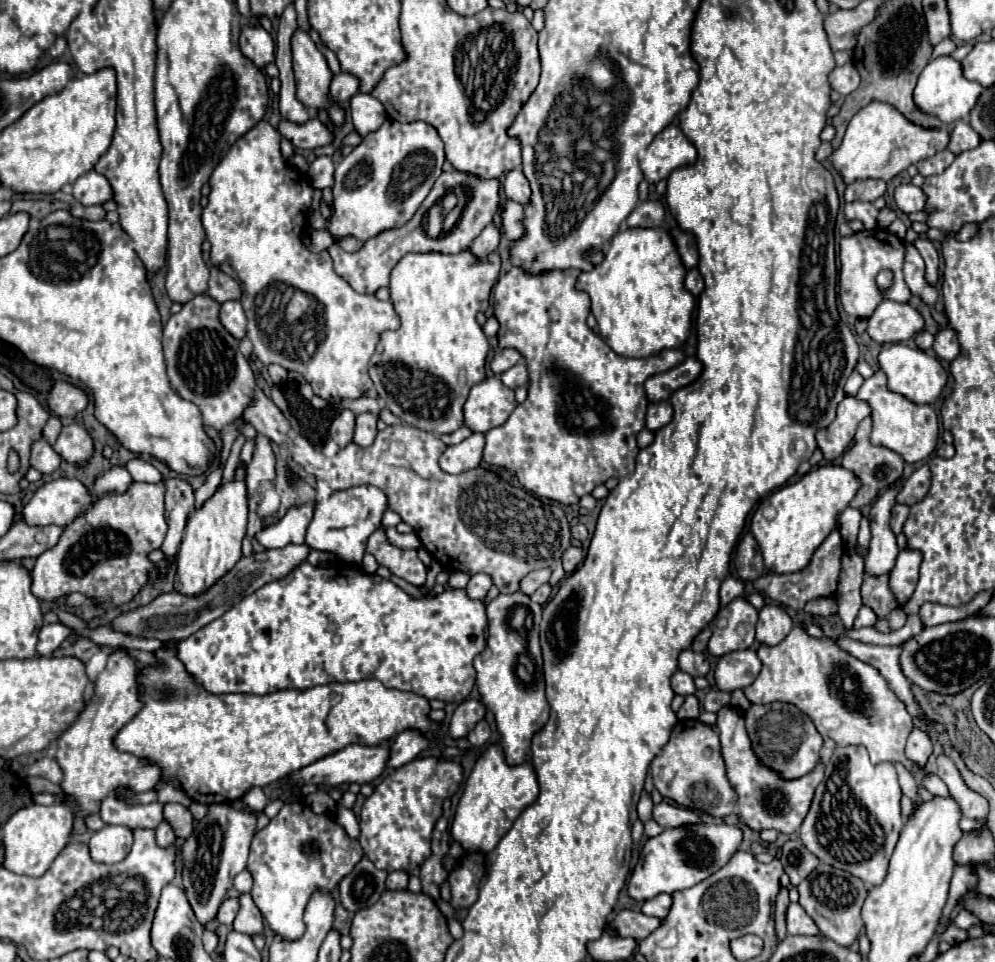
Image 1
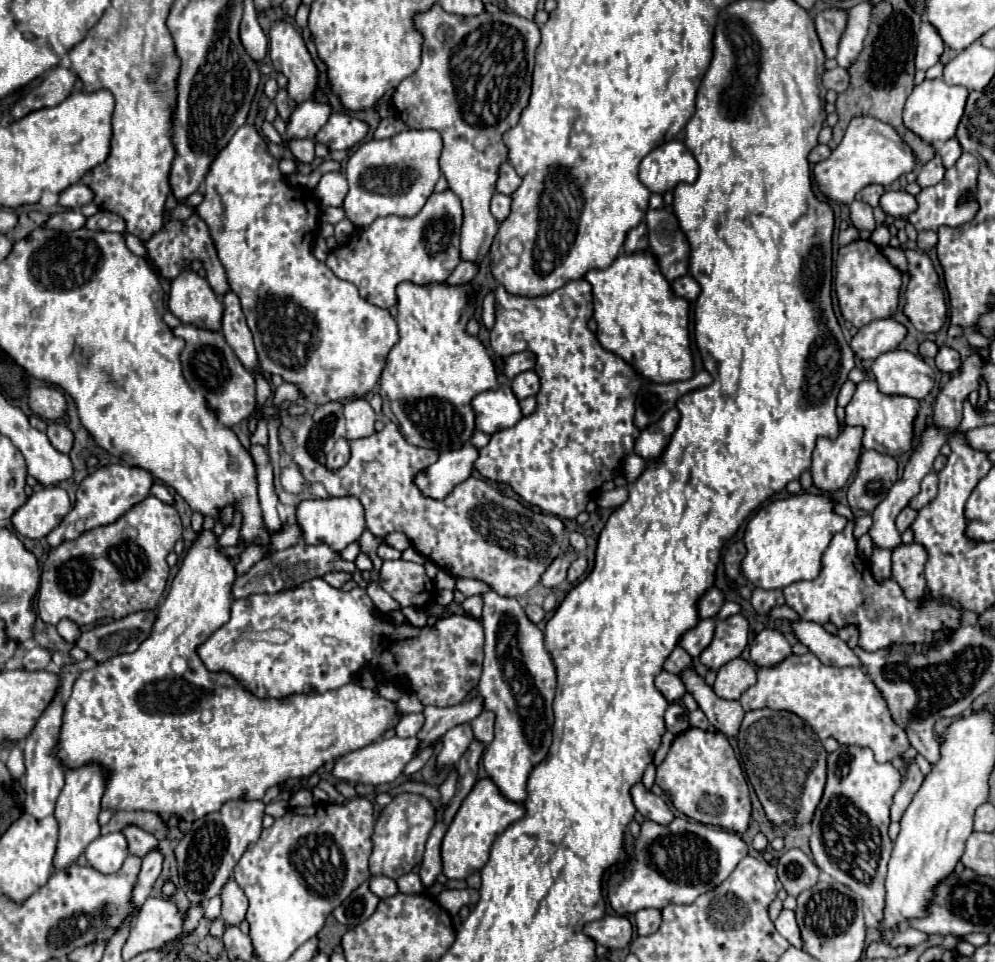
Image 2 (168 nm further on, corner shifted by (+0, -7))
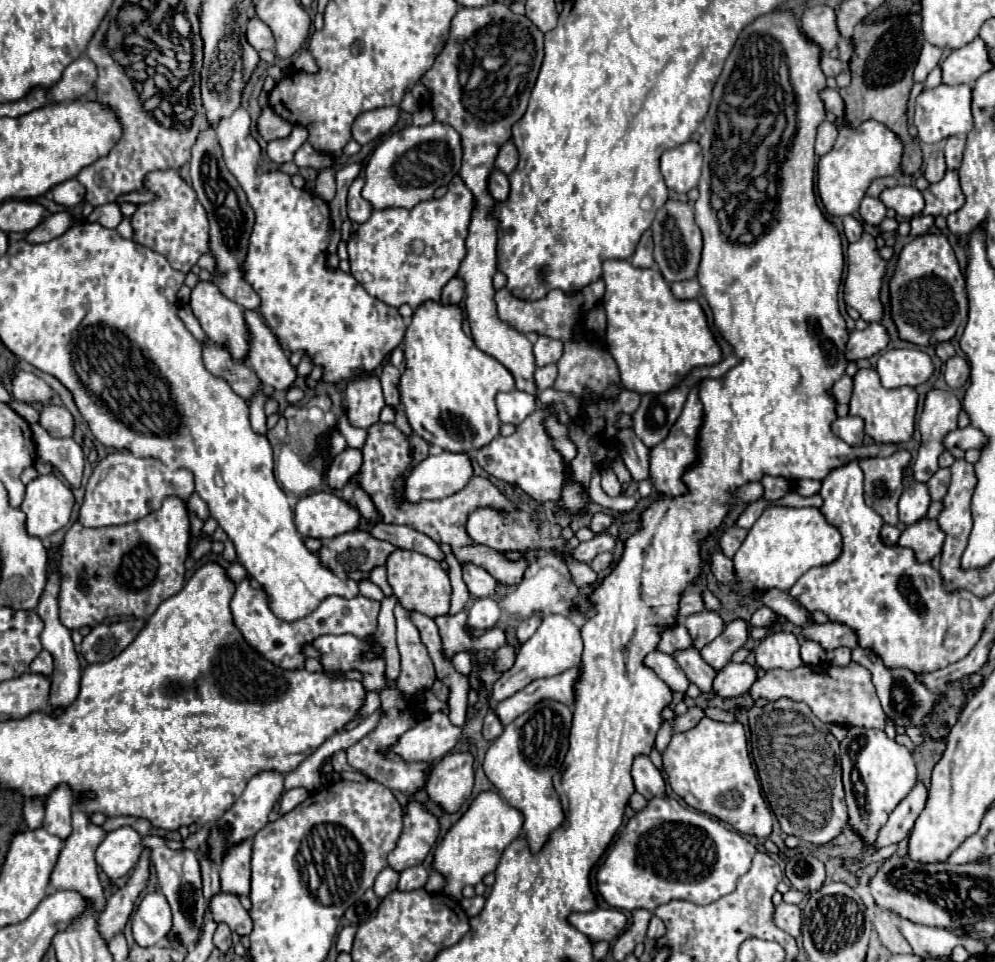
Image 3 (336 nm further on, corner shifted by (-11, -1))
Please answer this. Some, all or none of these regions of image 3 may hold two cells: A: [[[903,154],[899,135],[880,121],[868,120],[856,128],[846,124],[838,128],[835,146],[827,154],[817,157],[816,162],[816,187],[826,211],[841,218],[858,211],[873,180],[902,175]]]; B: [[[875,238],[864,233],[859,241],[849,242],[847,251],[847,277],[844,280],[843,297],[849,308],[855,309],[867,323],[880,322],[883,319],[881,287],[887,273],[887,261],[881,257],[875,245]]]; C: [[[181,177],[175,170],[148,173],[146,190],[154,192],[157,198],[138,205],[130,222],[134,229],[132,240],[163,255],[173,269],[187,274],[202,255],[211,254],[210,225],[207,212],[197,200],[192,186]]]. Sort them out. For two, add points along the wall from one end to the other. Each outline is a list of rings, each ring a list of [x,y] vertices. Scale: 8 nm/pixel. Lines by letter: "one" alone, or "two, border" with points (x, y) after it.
A: one
B: one
C: one

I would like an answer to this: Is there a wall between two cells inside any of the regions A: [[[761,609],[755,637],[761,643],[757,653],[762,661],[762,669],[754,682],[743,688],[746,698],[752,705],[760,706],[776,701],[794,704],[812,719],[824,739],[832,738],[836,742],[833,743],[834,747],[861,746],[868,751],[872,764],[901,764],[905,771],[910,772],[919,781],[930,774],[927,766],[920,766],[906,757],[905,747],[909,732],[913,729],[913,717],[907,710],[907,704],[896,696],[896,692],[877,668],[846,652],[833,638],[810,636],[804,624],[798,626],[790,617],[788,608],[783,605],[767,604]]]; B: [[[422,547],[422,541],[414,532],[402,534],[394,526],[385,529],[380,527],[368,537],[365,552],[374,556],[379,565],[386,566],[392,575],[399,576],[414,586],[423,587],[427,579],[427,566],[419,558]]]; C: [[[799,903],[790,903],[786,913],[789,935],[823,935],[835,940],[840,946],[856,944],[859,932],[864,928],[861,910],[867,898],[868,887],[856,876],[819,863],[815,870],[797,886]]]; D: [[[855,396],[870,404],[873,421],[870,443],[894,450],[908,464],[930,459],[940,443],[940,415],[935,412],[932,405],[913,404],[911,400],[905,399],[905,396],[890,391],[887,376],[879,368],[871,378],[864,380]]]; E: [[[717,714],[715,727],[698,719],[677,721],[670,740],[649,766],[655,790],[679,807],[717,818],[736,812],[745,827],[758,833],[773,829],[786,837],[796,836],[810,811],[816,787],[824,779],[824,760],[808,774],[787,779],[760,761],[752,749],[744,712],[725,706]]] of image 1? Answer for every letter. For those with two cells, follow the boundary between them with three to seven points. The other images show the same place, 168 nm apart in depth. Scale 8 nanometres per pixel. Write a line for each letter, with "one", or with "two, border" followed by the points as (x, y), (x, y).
A: two, border (794, 622), (789, 632), (780, 641), (775, 644), (761, 644)
B: two, border (385, 528), (386, 537), (390, 542), (403, 548), (415, 548), (418, 551)
C: two, border (799, 902), (799, 905), (815, 923), (821, 934)
D: one
E: two, border (715, 727), (718, 734), (725, 776), (735, 796), (734, 808), (736, 811)

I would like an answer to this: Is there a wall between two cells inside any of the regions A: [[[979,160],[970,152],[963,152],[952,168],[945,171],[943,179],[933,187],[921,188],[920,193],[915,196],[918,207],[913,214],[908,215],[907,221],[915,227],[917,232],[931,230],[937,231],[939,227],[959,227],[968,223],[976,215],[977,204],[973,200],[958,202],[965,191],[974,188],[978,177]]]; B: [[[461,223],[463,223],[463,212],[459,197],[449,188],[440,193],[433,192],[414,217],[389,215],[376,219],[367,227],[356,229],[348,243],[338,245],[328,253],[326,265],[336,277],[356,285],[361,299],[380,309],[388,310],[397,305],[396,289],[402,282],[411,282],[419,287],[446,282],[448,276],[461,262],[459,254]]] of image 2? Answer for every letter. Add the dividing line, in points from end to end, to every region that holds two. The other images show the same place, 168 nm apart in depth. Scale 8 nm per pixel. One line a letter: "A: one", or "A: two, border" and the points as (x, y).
A: one
B: one

